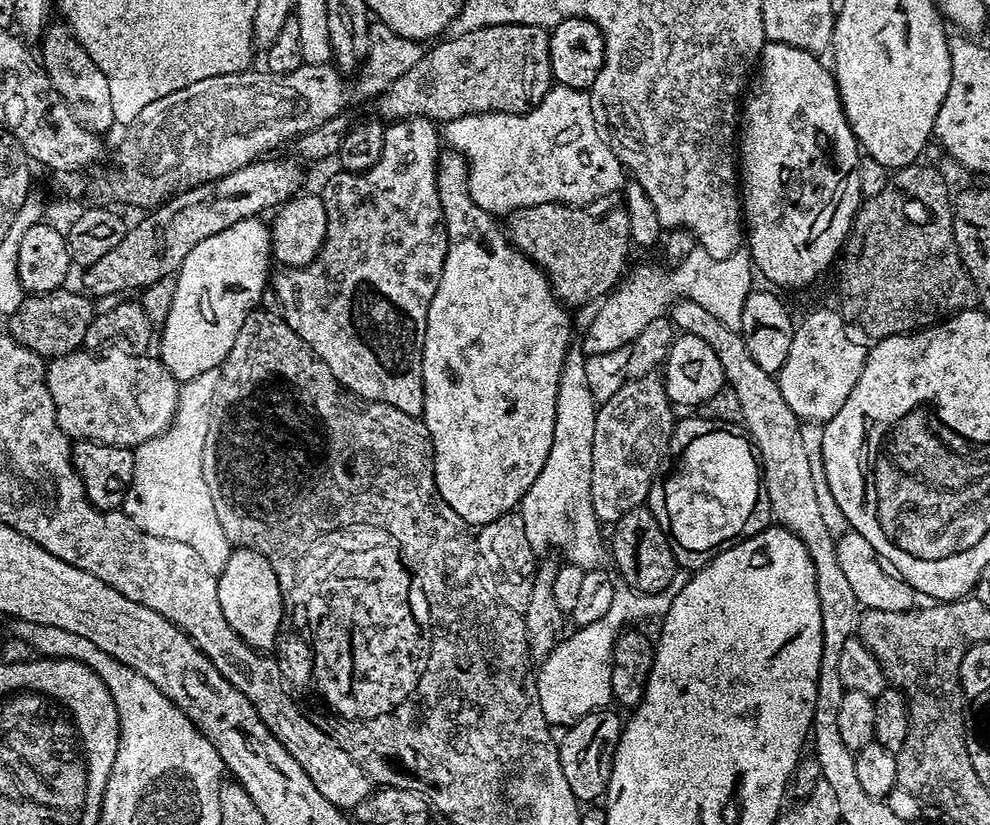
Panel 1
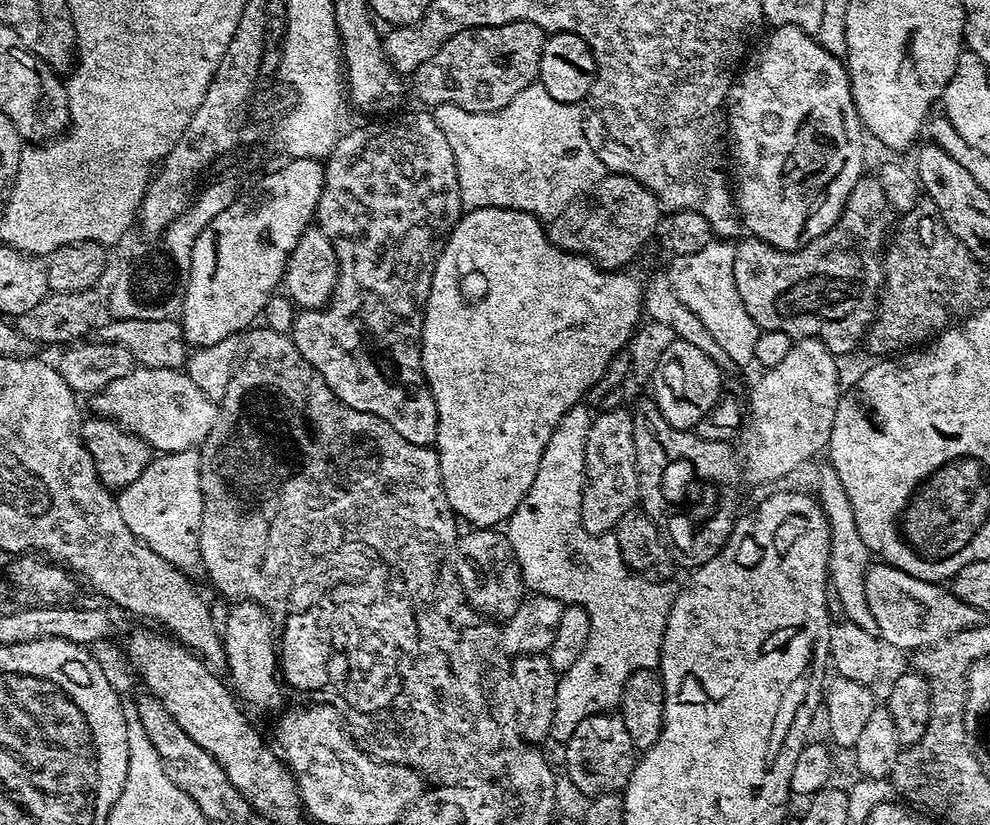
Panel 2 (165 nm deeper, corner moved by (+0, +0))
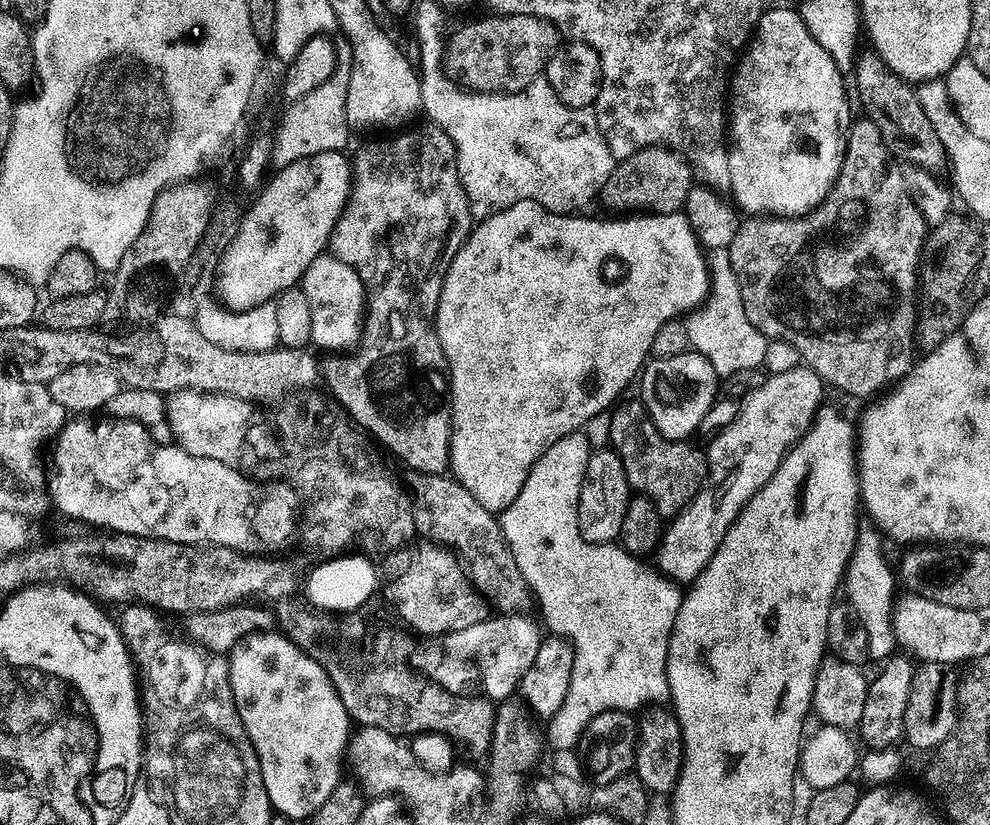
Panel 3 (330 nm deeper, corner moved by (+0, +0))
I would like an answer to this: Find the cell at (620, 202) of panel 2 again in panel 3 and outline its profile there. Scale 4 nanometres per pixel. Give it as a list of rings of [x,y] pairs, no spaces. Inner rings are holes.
[[[640,148],[613,167],[598,197],[612,214],[679,212],[694,186],[692,170],[683,157],[668,148]]]

